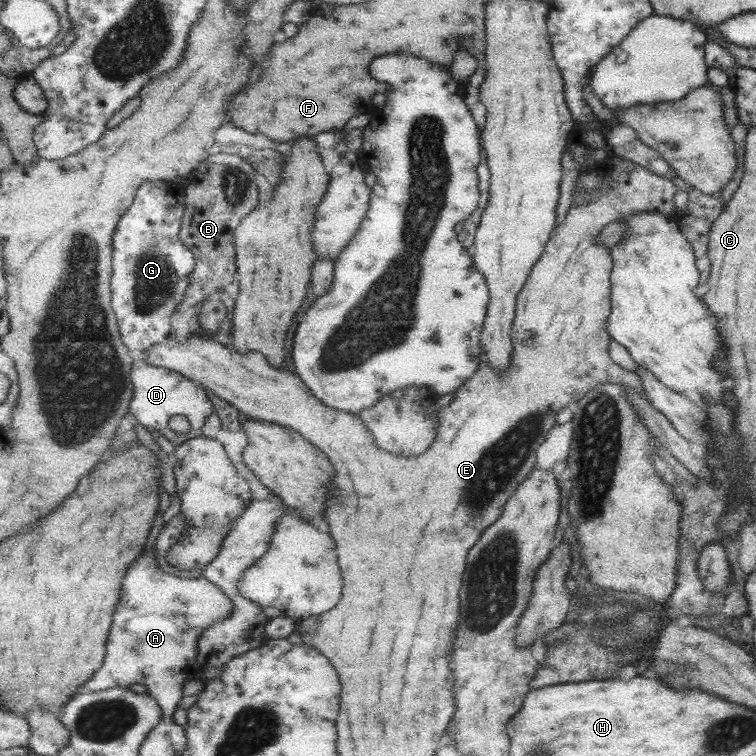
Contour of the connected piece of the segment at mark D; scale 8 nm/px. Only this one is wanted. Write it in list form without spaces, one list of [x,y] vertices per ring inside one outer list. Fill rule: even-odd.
[[[145,356],[131,366],[131,382],[133,382],[133,400],[129,406],[129,413],[138,424],[164,435],[174,446],[182,445],[190,438],[204,434],[203,427],[209,416],[213,415],[214,408],[206,390],[199,390],[196,382],[187,379],[180,372],[150,365]],[[177,415],[187,418],[191,426],[187,433],[175,432],[169,428],[169,420]]]

